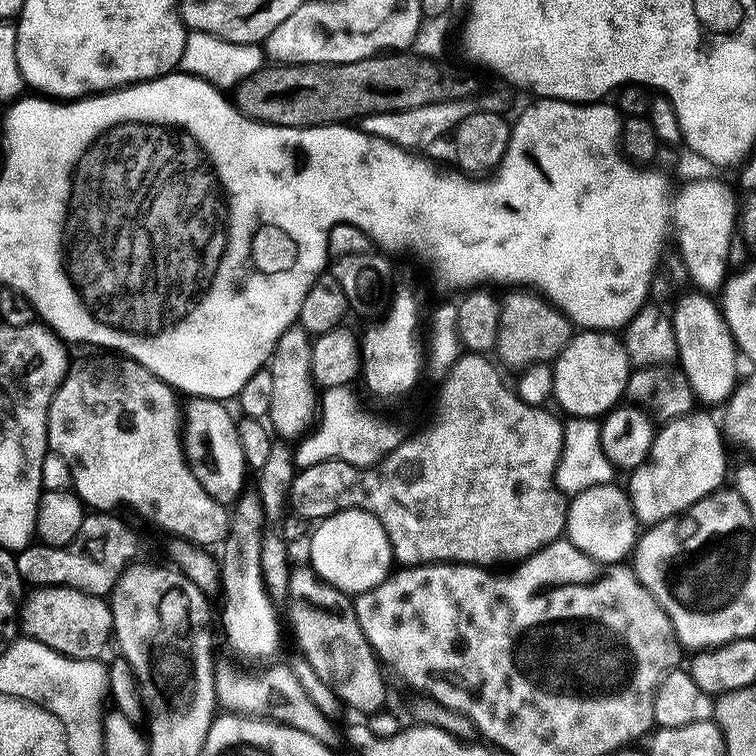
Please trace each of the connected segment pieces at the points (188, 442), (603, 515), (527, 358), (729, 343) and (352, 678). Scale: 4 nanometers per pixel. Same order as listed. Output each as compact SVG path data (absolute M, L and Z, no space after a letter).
M192 398L188 402L188 414L186 410L186 419L182 424L182 451L188 469L196 475L206 494L221 502L235 501L245 487L246 473L242 446L238 446L236 420L219 400Z
M615 483L594 486L567 501L568 517L564 523L566 538L591 560L603 564L618 564L631 557L638 539L638 521L632 513L627 491Z
M512 290L508 297L500 300L494 356L501 365L523 370L531 364L555 361L564 347L572 341L574 325L559 308L549 304L547 299L528 290Z
M684 294L675 301L674 309L671 313L672 325L674 326L674 334L678 342L678 367L681 372L686 374L686 378L692 387L693 397L697 401L700 400L704 404L723 405L728 397L732 395L738 383L738 375L736 376L736 356L738 357L738 349L736 341L732 338L732 332L728 328L728 323L724 320L724 313L712 301L713 297L708 294L696 294L700 296L688 296Z
M297 567L289 578L286 610L292 615L296 644L313 674L354 711L363 714L381 711L388 696L384 676L380 673L382 664L358 622L349 593L339 592L333 584L324 583L311 567Z

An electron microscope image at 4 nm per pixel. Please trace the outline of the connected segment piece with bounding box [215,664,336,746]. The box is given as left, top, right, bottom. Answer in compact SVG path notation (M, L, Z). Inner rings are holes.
M224 664L215 669L216 674L216 698L221 709L232 714L242 716L254 716L271 720L274 724L285 724L287 728L302 730L302 734L310 734L310 738L318 738L318 742L329 746L335 745L336 728L324 717L324 712L308 697L308 692L304 689L304 684L288 668L276 664L273 668L264 668L260 673L243 672L240 668L235 668L232 664Z

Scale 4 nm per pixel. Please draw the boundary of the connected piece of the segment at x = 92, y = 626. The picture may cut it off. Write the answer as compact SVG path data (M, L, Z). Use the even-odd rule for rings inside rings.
M36 586L21 599L18 628L27 639L42 642L42 646L50 646L50 650L61 652L63 656L100 660L113 635L112 605L105 597L92 596L77 588Z

